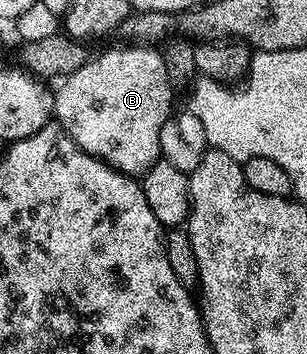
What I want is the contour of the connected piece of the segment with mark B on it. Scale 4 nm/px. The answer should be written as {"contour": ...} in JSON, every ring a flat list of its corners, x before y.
{"contour":[[148,45,123,46,124,47,116,48,114,51,102,52,97,59,89,58,75,73,73,73,73,75,67,76,67,78,61,82,64,84,62,84,60,88,58,86,55,88,56,109,54,112,54,119,55,122,59,123,60,126,64,128,66,134,68,134,83,151,90,153,94,158,100,159,106,166,112,167,115,171,120,171,123,175,140,177,147,173,147,171,149,171,161,158,159,134,162,130,163,123,173,114,174,107,172,107,172,96,174,96,174,90,170,85,170,81,167,80,166,65,164,64,162,54,159,50,153,49]]}

